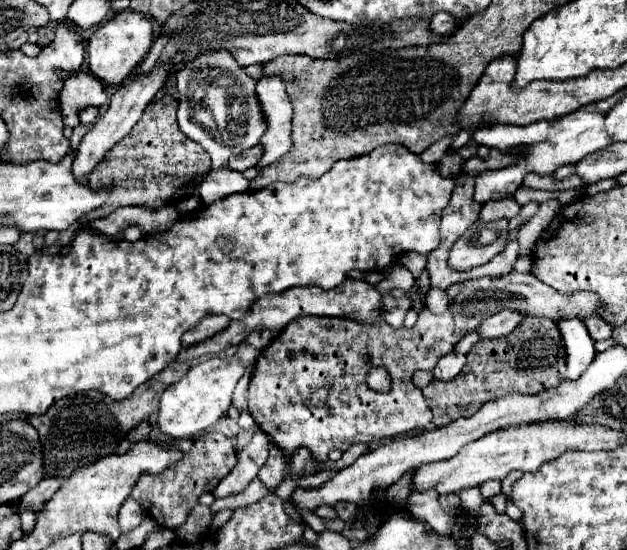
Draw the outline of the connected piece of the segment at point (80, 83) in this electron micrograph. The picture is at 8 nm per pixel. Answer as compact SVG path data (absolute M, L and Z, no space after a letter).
M76 72L68 76L60 94L64 124L76 128L80 124L80 112L84 108L88 106L100 108L106 104L106 100L108 100L106 88L98 78L84 72Z

